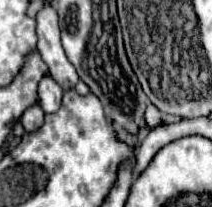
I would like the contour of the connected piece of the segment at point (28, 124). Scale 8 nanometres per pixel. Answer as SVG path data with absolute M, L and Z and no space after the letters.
M36 103L36 105L32 105L30 109L26 109L26 113L22 113L22 117L20 117L20 123L24 125L24 129L26 129L28 133L36 131L36 129L44 123L44 113L42 113L42 107Z

